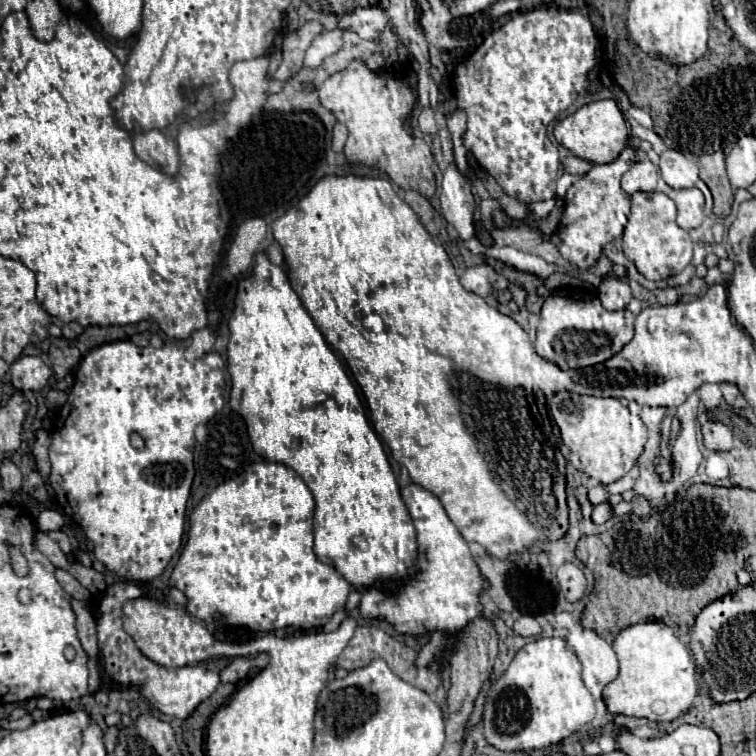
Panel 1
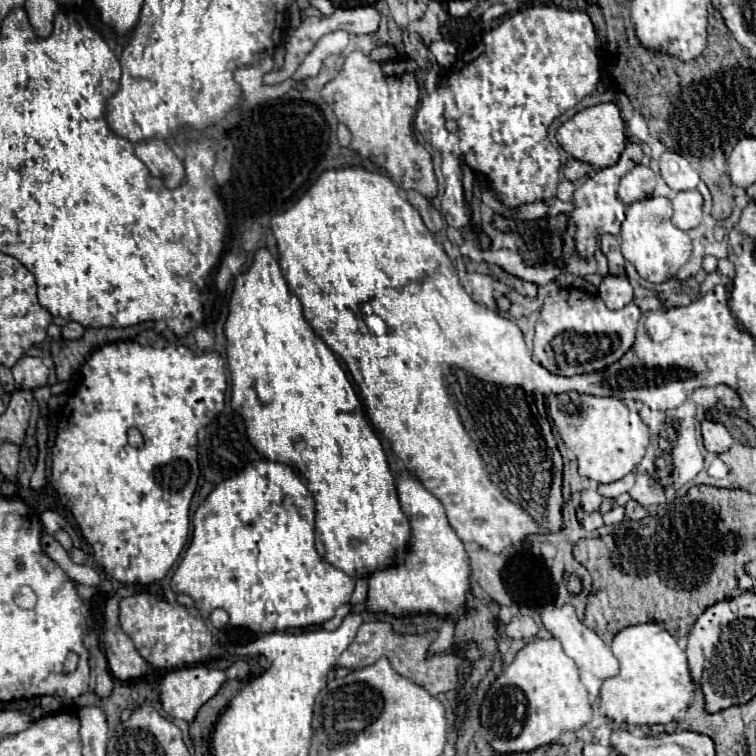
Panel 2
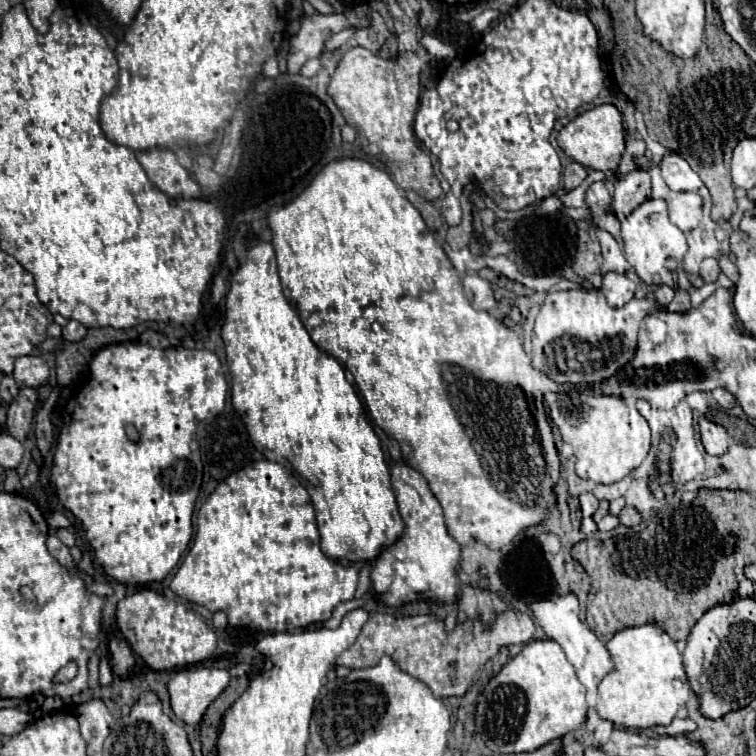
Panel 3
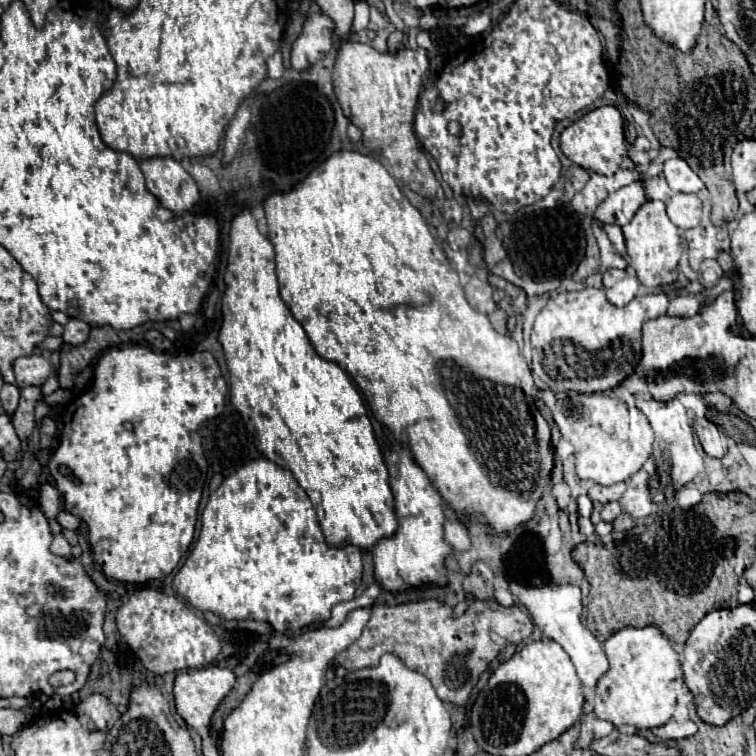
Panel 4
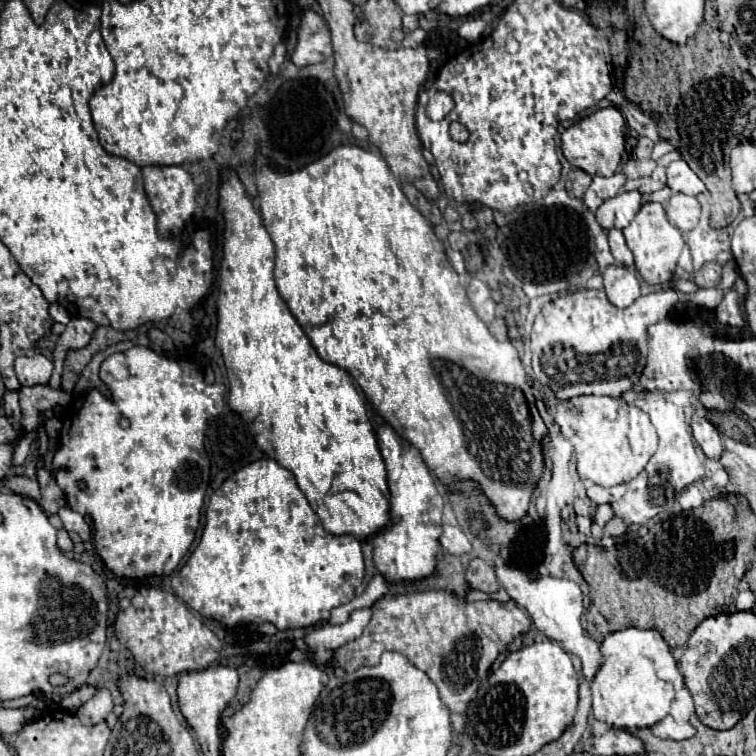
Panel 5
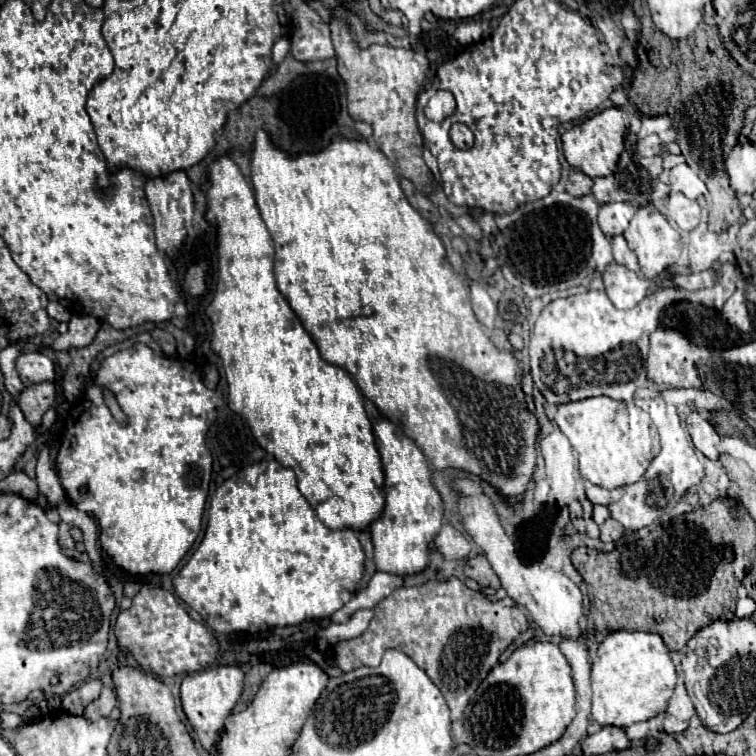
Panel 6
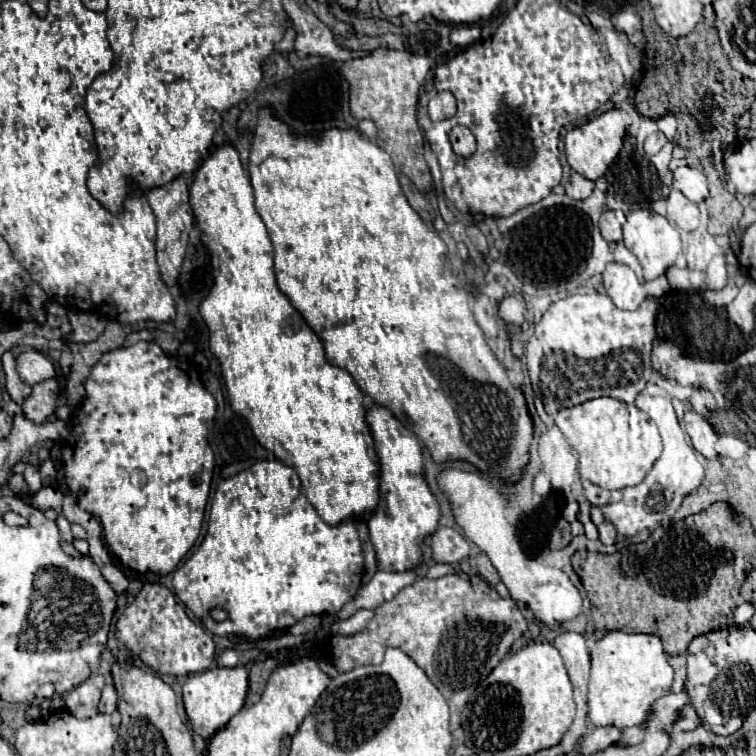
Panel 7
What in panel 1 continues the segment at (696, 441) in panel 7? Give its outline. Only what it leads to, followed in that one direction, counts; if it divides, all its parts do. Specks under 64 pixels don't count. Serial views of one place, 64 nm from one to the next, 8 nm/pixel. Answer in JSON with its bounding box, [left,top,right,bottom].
[702,422,734,452]

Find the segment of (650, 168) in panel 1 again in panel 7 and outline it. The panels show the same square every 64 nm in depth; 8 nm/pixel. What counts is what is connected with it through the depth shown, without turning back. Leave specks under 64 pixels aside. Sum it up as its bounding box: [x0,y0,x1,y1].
[600,210,626,244]

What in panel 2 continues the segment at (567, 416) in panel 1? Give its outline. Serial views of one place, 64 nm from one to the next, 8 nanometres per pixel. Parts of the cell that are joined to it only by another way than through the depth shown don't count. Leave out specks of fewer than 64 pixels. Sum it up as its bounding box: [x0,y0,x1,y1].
[548,392,648,484]

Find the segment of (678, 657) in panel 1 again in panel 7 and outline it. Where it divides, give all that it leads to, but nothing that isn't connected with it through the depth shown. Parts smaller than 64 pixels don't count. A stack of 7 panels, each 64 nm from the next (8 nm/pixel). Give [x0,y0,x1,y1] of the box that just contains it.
[588,632,674,726]

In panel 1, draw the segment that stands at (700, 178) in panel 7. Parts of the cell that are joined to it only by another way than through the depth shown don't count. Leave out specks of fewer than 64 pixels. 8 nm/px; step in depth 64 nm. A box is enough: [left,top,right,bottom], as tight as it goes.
[660,150,698,188]

